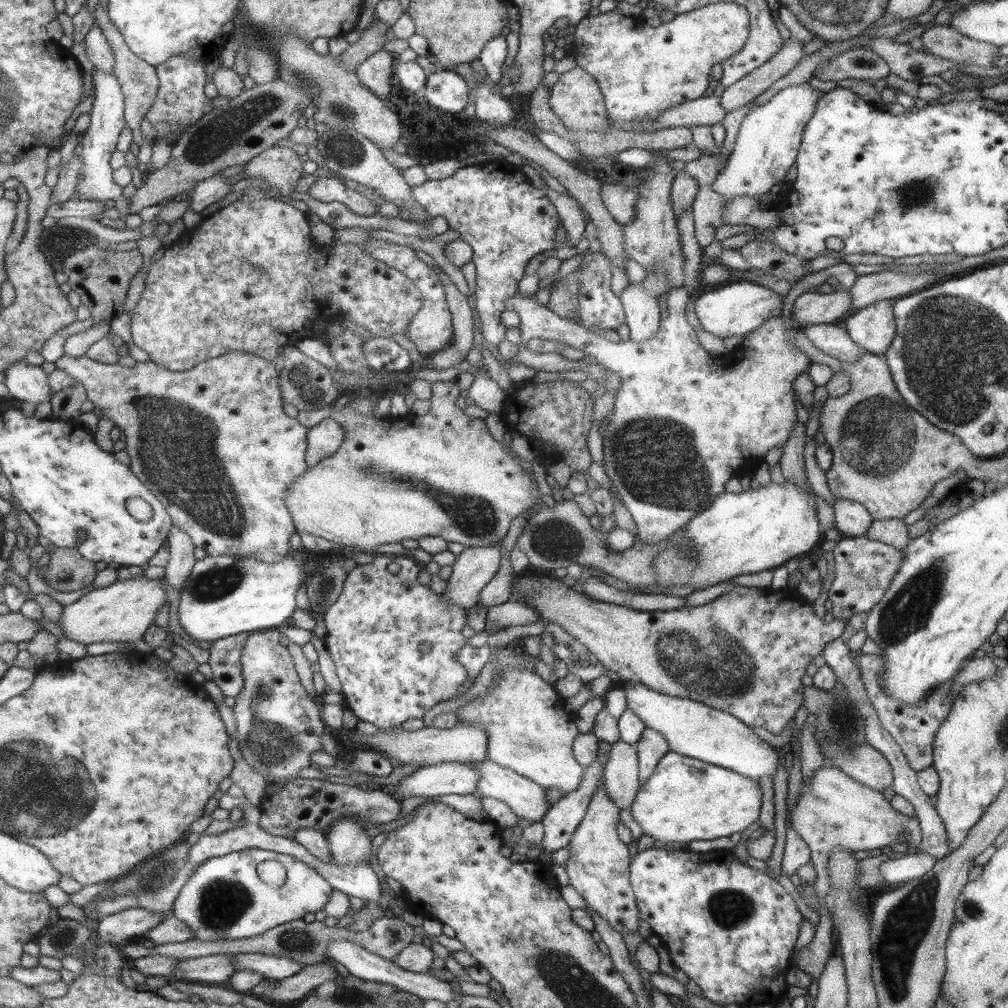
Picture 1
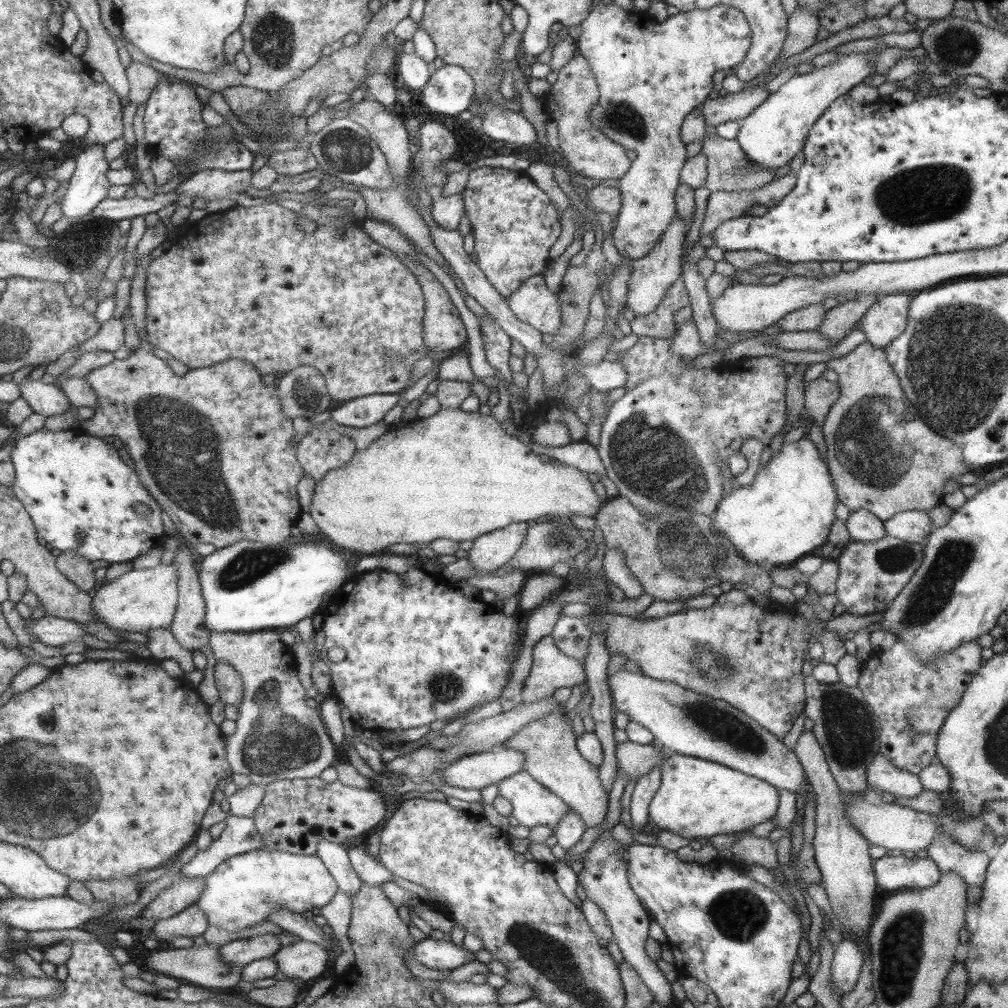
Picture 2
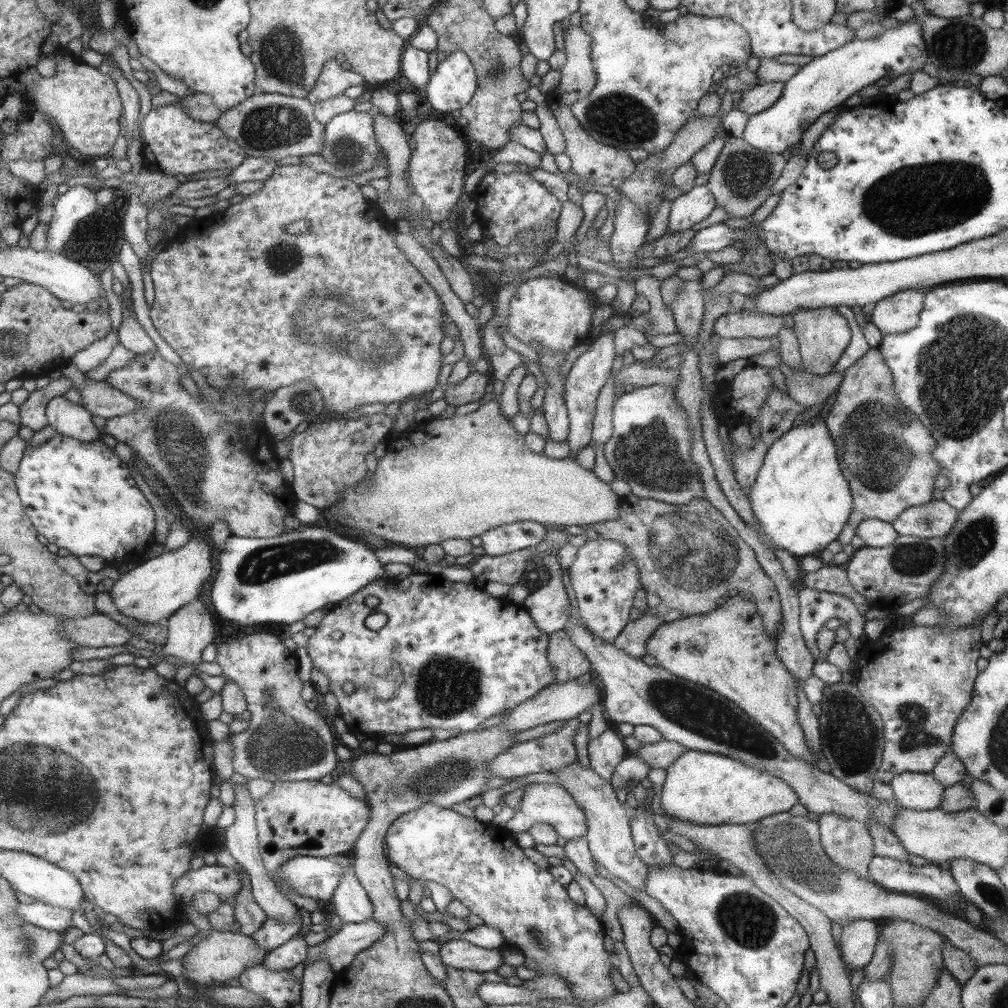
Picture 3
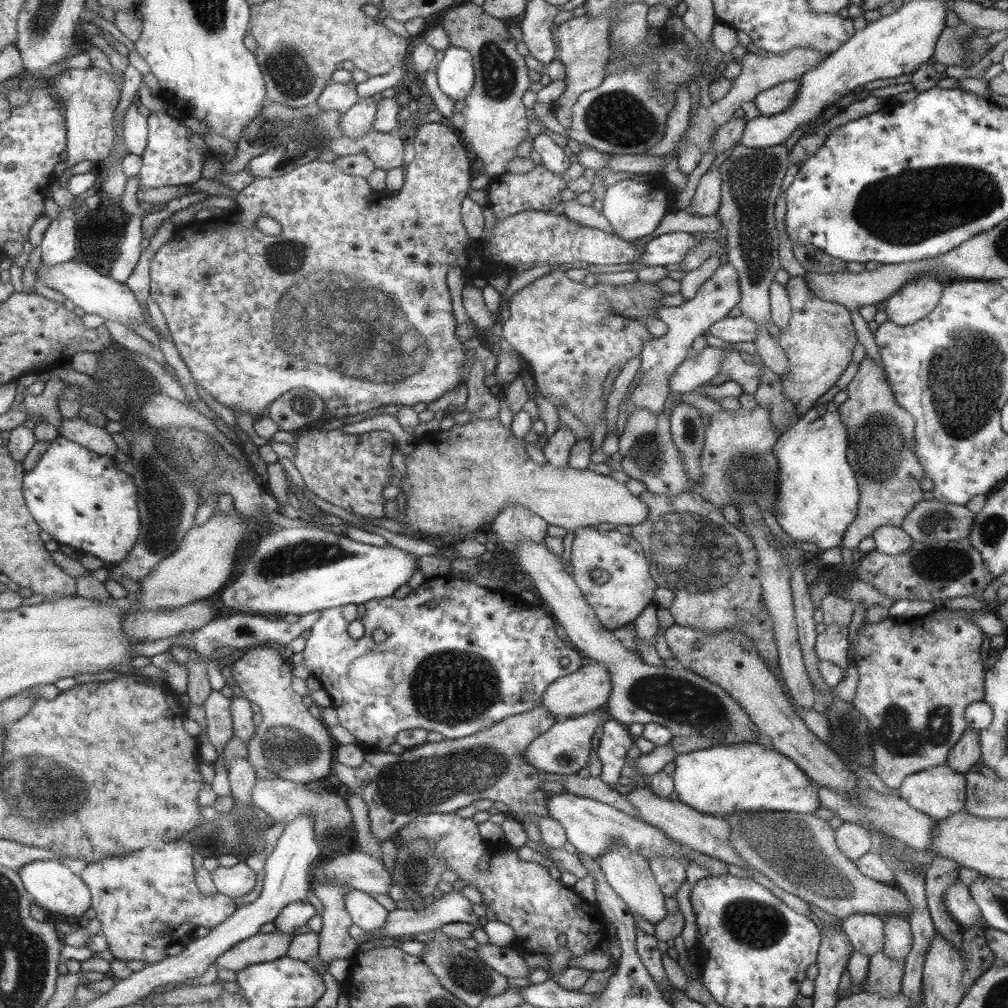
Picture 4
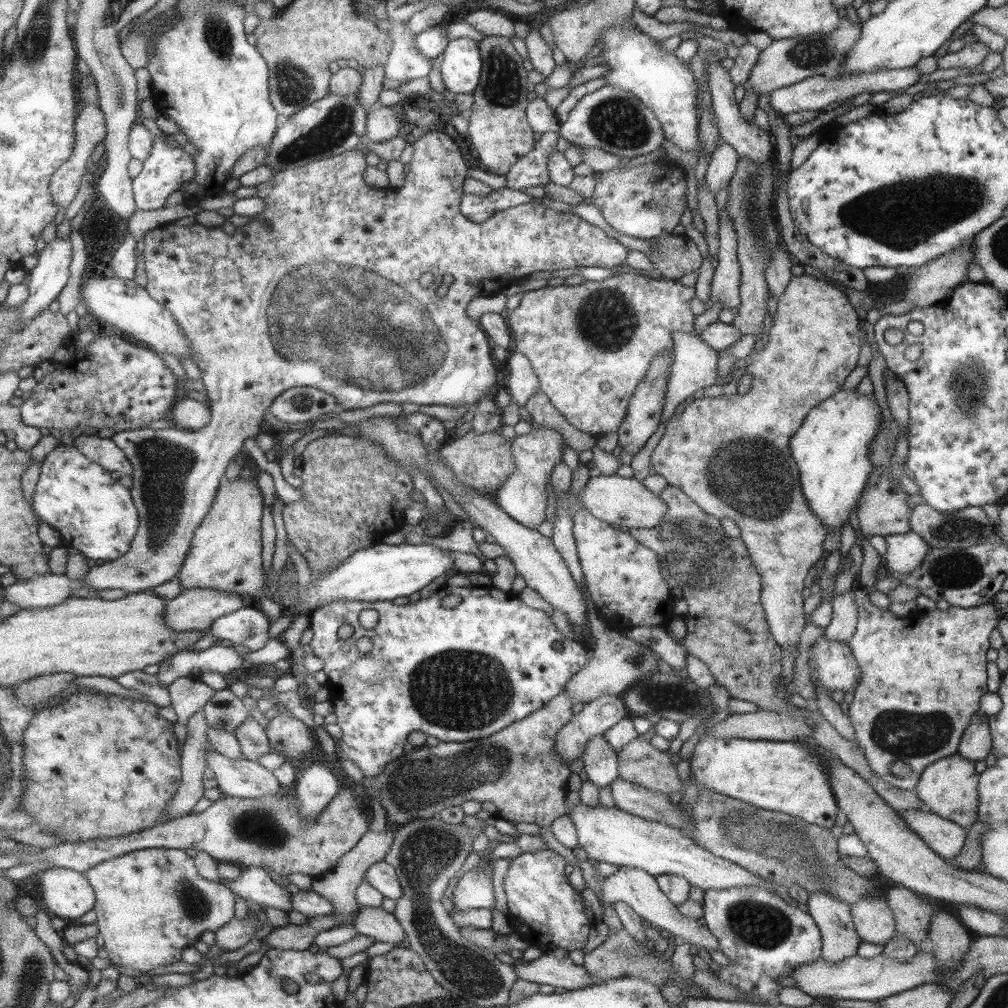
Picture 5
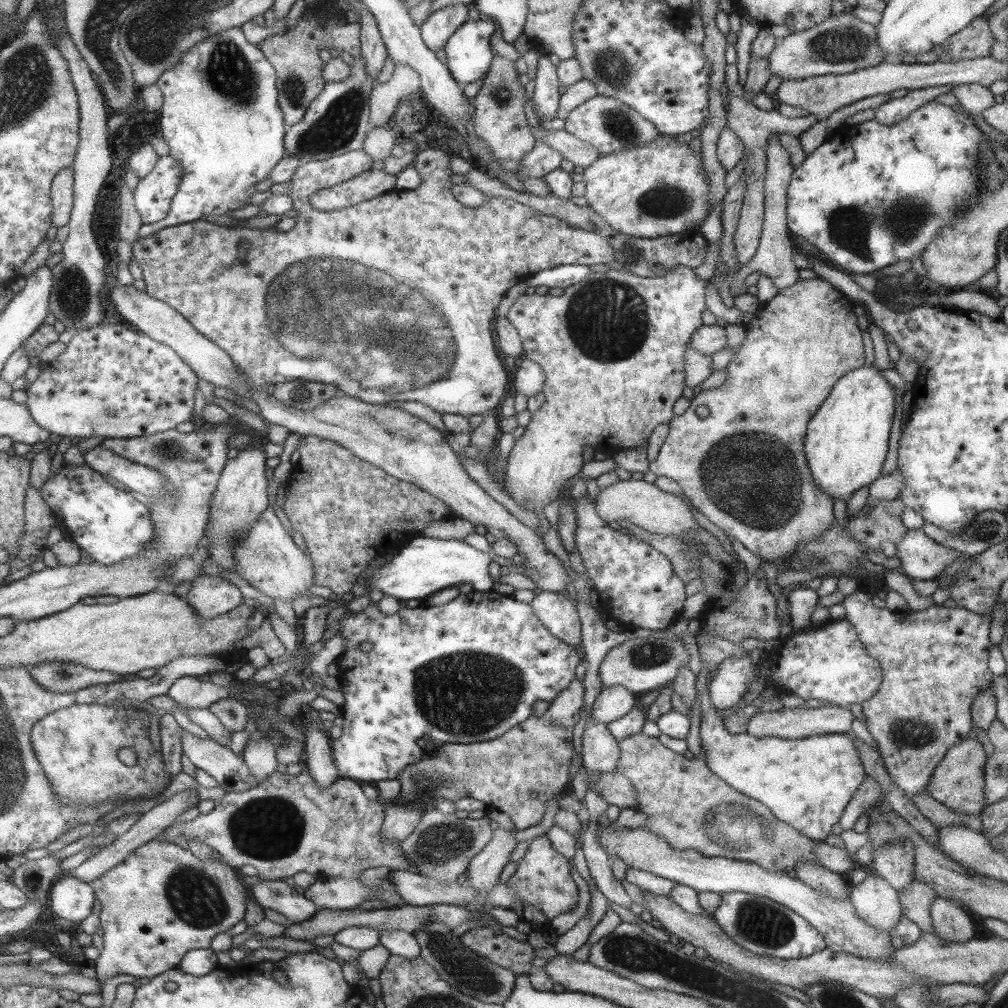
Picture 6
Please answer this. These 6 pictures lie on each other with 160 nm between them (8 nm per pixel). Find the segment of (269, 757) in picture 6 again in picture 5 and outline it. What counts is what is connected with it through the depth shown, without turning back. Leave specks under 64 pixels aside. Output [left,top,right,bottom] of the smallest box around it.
[233,717,270,761]

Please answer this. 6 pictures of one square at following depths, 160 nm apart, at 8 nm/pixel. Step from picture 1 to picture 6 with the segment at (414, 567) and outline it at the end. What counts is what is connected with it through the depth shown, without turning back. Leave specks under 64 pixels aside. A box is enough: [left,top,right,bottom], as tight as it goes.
[330,588,579,783]

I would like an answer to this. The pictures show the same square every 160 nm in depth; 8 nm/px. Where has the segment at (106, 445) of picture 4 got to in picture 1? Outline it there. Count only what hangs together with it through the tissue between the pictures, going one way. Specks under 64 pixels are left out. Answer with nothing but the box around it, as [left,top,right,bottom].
[3,359,53,404]

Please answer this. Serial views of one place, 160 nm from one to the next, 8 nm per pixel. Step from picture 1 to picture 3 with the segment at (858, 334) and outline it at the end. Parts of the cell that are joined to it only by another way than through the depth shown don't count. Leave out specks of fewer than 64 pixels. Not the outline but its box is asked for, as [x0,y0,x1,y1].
[867,289,925,336]

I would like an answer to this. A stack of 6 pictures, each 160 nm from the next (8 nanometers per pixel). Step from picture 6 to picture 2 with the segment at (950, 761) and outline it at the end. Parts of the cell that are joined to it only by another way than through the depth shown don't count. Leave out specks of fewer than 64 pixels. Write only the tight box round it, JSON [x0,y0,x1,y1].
[865,753,923,798]

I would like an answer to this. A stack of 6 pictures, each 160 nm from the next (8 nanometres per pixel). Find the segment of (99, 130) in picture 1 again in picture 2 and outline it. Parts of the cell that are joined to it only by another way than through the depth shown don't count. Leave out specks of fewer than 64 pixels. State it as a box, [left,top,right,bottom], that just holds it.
[62,143,110,219]

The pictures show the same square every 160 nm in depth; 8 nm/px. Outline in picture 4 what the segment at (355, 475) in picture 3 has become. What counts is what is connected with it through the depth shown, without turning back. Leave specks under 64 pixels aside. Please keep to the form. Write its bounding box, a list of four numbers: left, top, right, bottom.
[293,429,396,517]

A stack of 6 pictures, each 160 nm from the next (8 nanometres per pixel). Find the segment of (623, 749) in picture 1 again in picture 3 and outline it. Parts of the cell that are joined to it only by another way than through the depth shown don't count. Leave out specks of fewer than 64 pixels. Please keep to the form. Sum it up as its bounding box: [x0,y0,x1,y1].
[627,739,686,769]

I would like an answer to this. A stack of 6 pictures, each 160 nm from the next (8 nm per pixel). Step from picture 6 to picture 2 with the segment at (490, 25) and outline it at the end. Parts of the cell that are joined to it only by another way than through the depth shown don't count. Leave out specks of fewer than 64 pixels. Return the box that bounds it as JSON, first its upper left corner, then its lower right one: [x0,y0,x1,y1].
[421,64,474,116]

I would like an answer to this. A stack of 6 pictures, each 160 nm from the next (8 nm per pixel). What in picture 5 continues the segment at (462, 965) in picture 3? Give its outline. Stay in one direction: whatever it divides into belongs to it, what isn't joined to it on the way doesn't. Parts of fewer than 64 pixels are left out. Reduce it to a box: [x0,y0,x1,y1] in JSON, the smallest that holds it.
[512,952,595,991]

